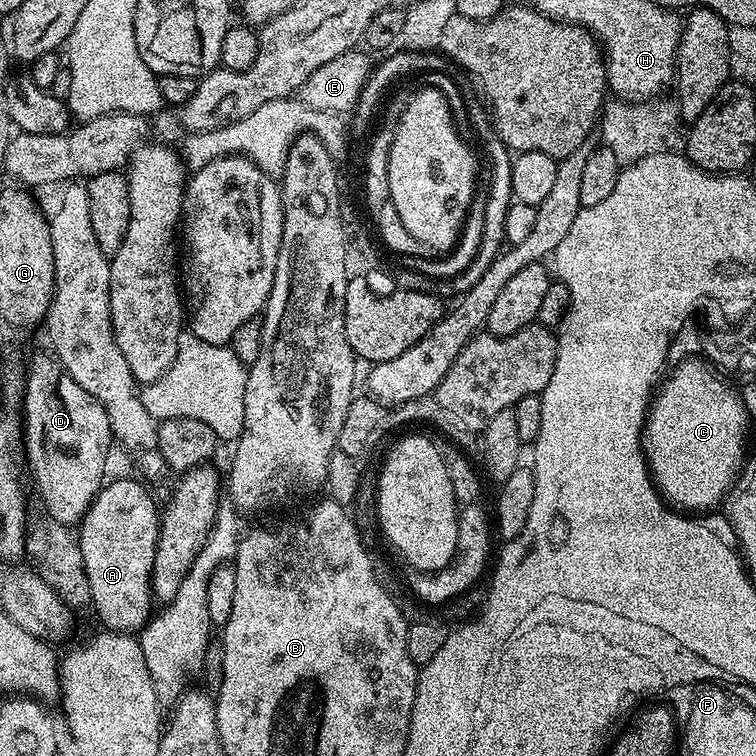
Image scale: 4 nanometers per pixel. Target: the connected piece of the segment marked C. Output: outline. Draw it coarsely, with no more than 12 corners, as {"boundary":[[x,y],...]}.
{"boundary":[[671,365],[642,437],[654,484],[715,506],[740,464],[740,400]]}

